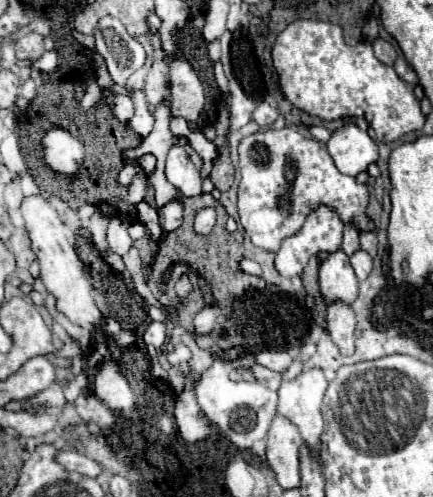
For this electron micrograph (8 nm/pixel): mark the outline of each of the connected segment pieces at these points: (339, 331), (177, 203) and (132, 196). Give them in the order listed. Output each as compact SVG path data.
M333 302L327 306L327 328L329 334L333 338L333 342L337 344L337 348L341 350L341 354L349 356L355 350L355 312L351 310L351 306L345 306L343 302Z
M175 198L175 200L167 202L165 206L161 206L159 210L161 210L161 216L163 216L161 228L165 232L173 232L181 226L181 222L183 222L183 198Z
M135 178L129 184L129 202L131 204L139 204L145 198L145 186L147 186L147 182L143 178Z

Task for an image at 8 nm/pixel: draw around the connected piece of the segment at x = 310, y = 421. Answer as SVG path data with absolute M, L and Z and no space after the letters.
M313 368L309 372L303 372L301 376L297 376L293 382L283 382L279 388L279 404L277 404L277 412L299 428L303 442L309 446L311 454L317 460L319 460L317 446L321 446L321 434L323 434L323 426L325 426L323 416L321 416L321 402L323 402L325 390L327 390L325 374L319 368Z

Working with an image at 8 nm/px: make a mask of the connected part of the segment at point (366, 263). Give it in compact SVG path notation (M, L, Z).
M357 250L353 256L351 256L351 266L353 266L353 270L355 270L355 274L357 274L357 278L359 280L365 280L367 276L369 276L369 272L372 271L373 260L367 252L363 252L363 250Z

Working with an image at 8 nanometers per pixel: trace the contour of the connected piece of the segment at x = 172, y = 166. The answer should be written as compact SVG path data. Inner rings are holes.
M175 146L169 156L167 156L167 166L165 166L165 176L167 180L185 196L201 196L201 176L199 170L191 164L189 156L181 146Z

